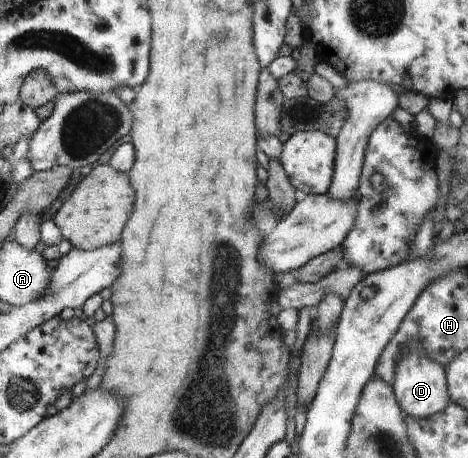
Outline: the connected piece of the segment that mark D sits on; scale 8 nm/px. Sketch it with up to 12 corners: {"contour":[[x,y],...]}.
{"contour":[[414,346],[398,360],[392,390],[414,420],[450,402],[445,368]]}

